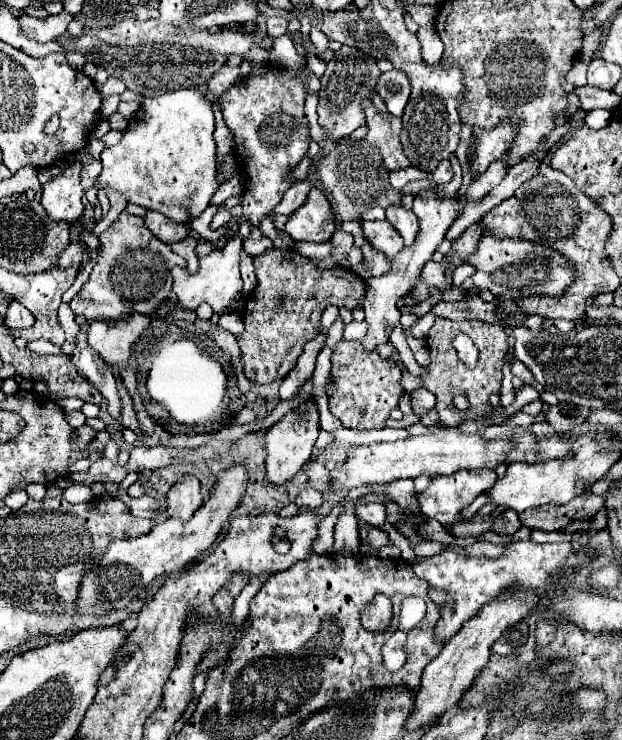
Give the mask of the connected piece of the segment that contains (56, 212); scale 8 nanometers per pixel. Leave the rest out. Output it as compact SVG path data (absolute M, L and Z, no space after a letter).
M73 162L57 178L53 178L43 186L41 204L53 222L71 224L81 220L85 210L81 198L85 190L79 182L79 170L81 170L81 164Z

